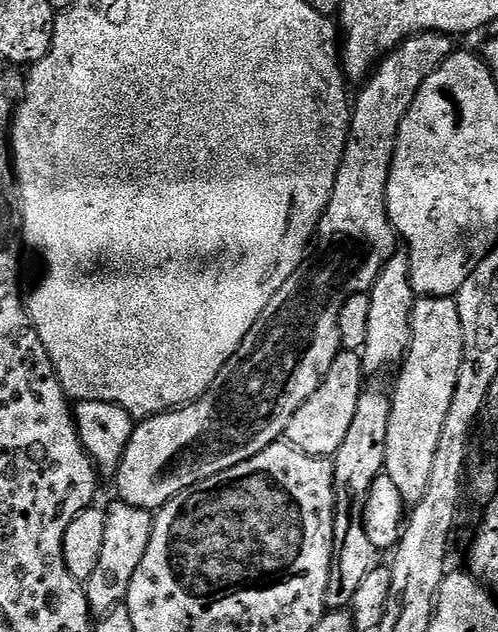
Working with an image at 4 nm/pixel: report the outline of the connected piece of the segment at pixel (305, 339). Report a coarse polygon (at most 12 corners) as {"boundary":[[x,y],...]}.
{"boundary":[[453,37],[355,93],[310,255],[200,397],[141,419],[117,497],[159,510],[283,437],[397,251],[396,135]]}

